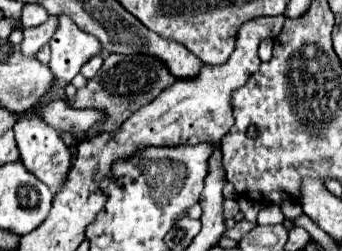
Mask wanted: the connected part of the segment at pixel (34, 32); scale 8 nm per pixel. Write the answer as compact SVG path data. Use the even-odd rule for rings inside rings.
M48 17L42 25L38 27L28 27L24 29L24 41L22 41L22 51L26 55L36 55L36 51L48 43L54 35L54 31L58 29L58 17Z

